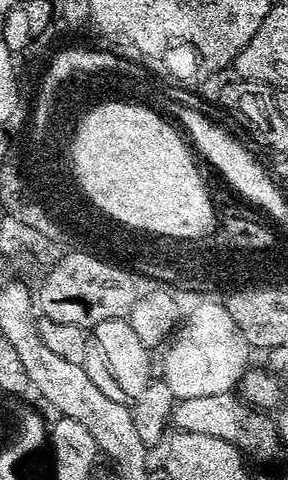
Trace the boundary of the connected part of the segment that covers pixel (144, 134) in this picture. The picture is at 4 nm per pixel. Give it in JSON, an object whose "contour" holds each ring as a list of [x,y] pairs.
{"contour":[[[100,107],[95,109],[93,115],[87,117],[85,124],[79,125],[77,141],[77,171],[81,183],[85,183],[85,192],[93,195],[94,201],[101,203],[101,208],[111,213],[111,217],[125,219],[126,225],[137,227],[153,227],[151,233],[164,237],[166,240],[176,241],[201,241],[204,235],[212,236],[218,226],[217,211],[213,208],[213,199],[209,196],[209,187],[205,184],[205,179],[201,176],[201,171],[197,168],[197,163],[193,160],[190,144],[183,138],[182,132],[176,126],[169,127],[169,123],[160,115],[160,110],[141,110],[141,107]]]}

